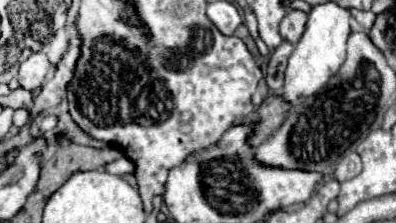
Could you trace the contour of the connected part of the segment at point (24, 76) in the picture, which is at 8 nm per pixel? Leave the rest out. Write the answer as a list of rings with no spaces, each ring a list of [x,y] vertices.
[[[33,53],[29,59],[25,59],[19,67],[19,73],[17,73],[17,81],[23,89],[27,91],[35,91],[43,85],[45,81],[45,75],[49,71],[49,59],[45,53]]]

